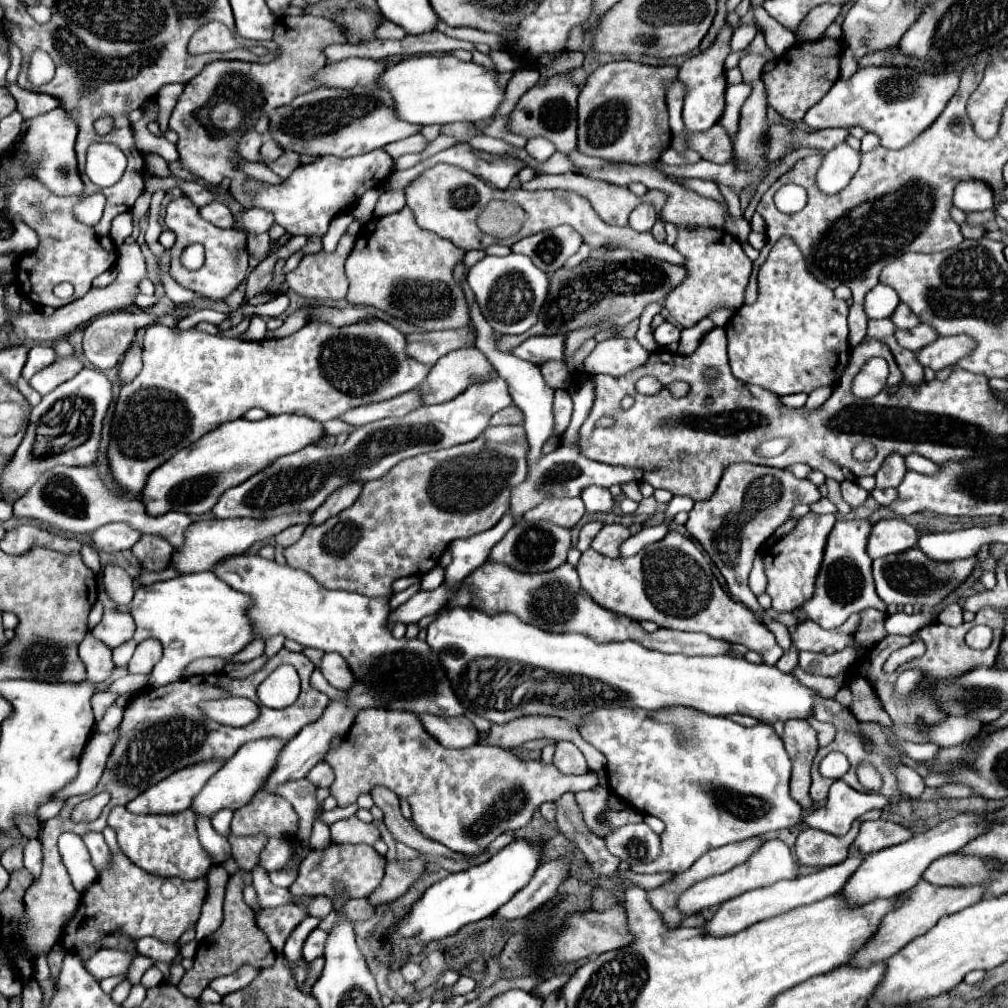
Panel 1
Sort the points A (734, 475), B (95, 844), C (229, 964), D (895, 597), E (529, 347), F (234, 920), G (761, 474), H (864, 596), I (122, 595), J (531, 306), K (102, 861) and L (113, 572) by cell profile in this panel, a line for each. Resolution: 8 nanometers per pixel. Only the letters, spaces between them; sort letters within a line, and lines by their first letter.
A G
B K
C F
D
E
H
I L
J

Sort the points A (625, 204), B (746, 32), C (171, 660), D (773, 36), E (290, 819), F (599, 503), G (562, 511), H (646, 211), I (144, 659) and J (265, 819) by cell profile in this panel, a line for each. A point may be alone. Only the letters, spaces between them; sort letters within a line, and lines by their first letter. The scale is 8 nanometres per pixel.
A
B
C
D
E J
F
G
H
I

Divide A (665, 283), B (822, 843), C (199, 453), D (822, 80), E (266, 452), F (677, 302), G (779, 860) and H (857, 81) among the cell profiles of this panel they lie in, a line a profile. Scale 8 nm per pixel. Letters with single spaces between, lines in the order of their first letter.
A
B
C E
D
F
G
H

